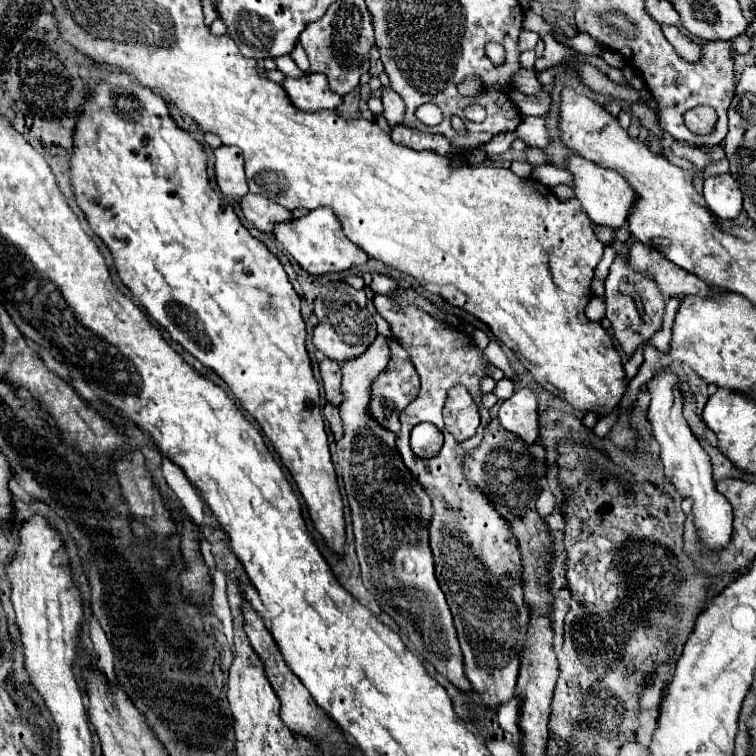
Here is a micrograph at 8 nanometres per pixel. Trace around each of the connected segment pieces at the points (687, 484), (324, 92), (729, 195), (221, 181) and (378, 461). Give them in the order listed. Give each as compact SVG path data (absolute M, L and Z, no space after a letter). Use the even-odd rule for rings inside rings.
M663 367L649 379L647 391L651 395L647 419L657 443L661 445L661 461L665 467L665 475L673 481L673 485L683 497L693 499L693 515L695 515L695 525L697 525L703 549L707 553L721 551L731 541L733 511L729 501L717 493L711 477L709 455L703 451L703 447L699 445L697 437L693 435L693 431L689 429L683 417L683 397L679 389L679 377L673 371L669 371L669 367Z
M309 73L301 79L285 79L283 89L287 91L291 103L301 111L319 111L319 109L335 109L341 105L343 97L331 91L329 81L323 73Z
M729 173L705 179L703 197L707 201L707 209L711 209L719 219L737 219L743 209L741 191Z
M221 145L215 149L215 177L223 195L241 199L249 193L245 171L243 171L243 153L239 147Z
M379 335L371 347L357 359L343 363L343 395L345 401L339 407L341 419L345 425L345 435L341 441L337 441L337 459L345 481L345 491L351 507L353 517L353 531L355 531L355 549L361 563L363 583L367 591L377 599L381 609L395 619L395 623L407 631L409 641L415 645L417 653L429 661L437 673L441 673L445 679L449 679L455 687L461 691L471 691L471 683L465 677L463 671L463 655L459 649L455 625L451 619L451 611L447 607L445 595L435 579L433 569L433 555L429 547L429 525L433 517L433 507L429 495L423 491L423 485L413 479L409 469L403 465L399 451L395 449L395 435L389 431L383 431L383 427L373 421L367 413L367 399L369 399L369 385L371 381L387 367L391 359L391 351L387 345L387 339ZM409 521L421 527L411 527Z

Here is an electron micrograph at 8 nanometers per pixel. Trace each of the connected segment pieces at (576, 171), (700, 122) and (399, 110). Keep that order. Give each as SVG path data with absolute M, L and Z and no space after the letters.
M573 155L567 163L569 163L567 169L575 177L575 187L573 187L575 197L581 201L581 205L587 211L589 219L597 225L607 225L607 227L619 229L627 221L627 217L631 215L631 207L637 199L635 189L619 173L615 173L611 169L603 169L603 167L587 161L585 157Z
M699 105L685 113L685 125L689 127L689 131L697 135L711 133L715 129L715 123L717 123L717 113L709 105Z
M383 87L383 105L385 105L385 113L383 117L387 119L389 127L395 127L395 125L401 125L405 121L405 105L403 105L403 99L391 89L391 87Z

